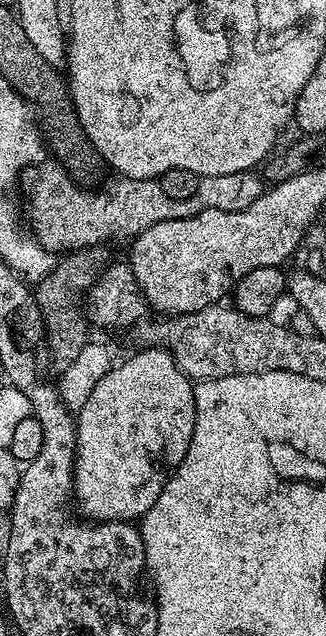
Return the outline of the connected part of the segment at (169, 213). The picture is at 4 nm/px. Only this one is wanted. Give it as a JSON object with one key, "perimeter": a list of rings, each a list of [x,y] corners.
{"perimeter":[[[53,158],[43,159],[25,168],[20,177],[22,196],[26,199],[24,220],[28,232],[38,245],[47,252],[67,254],[81,248],[105,245],[115,236],[118,240],[133,241],[152,226],[169,220],[192,218],[205,210],[244,210],[262,196],[262,180],[251,171],[233,172],[228,175],[208,175],[199,179],[197,190],[189,198],[168,198],[164,190],[153,180],[114,178],[107,188],[99,192],[85,192],[83,185],[75,180]]]}

